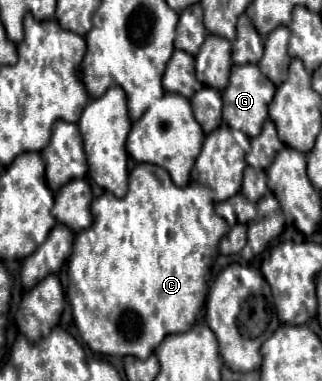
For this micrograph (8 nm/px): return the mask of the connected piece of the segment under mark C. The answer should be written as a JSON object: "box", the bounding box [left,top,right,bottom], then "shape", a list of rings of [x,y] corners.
{"box":[67,163,229,359],"shape":[[[139,163],[131,173],[129,173],[129,191],[125,197],[117,199],[115,195],[109,195],[103,193],[101,197],[97,197],[91,205],[91,213],[95,217],[93,225],[81,233],[77,233],[75,237],[75,245],[73,245],[73,255],[69,259],[69,287],[67,287],[67,297],[69,297],[69,303],[71,303],[71,309],[73,309],[73,319],[75,319],[75,325],[77,325],[77,331],[81,335],[81,339],[87,343],[87,347],[93,351],[93,353],[101,353],[101,355],[135,355],[139,359],[147,359],[155,347],[161,343],[161,339],[165,339],[165,335],[171,335],[171,333],[181,333],[181,331],[189,331],[189,327],[193,327],[195,323],[195,317],[205,301],[205,291],[207,291],[207,285],[205,285],[205,277],[211,269],[211,263],[213,259],[219,255],[219,241],[223,235],[227,235],[229,231],[229,225],[225,223],[223,217],[219,217],[213,209],[213,191],[201,183],[189,183],[187,187],[177,187],[169,173],[163,169],[163,167],[157,167],[157,165],[151,165],[151,163]]]}

